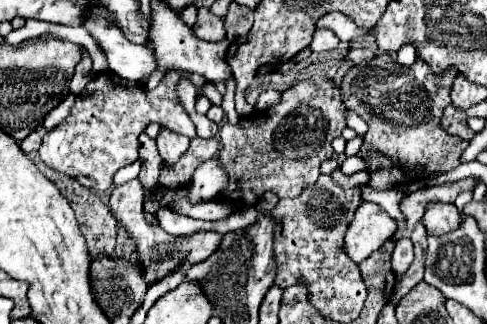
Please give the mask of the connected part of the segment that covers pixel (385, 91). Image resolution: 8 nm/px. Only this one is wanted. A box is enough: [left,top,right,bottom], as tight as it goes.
[340,54,468,188]

